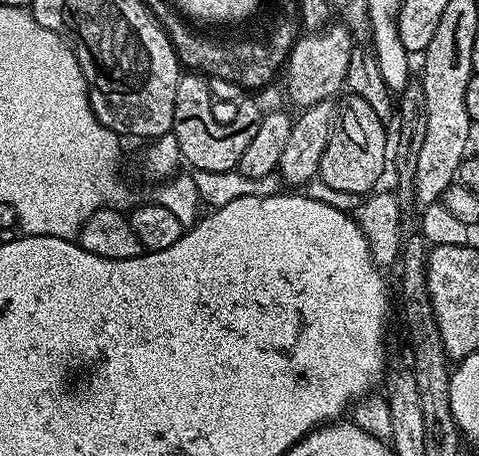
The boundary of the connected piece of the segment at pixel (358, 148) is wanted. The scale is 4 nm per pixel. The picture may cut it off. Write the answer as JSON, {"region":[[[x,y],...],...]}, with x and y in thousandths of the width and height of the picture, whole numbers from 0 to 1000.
{"region":[[[735,206],[714,208],[704,228],[695,292],[670,349],[666,393],[697,417],[724,425],[754,430],[777,423],[793,406],[787,401],[804,377],[804,281],[806,265],[795,263],[791,250],[775,241],[772,228],[758,224],[758,215]]]}

